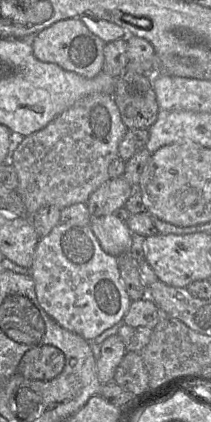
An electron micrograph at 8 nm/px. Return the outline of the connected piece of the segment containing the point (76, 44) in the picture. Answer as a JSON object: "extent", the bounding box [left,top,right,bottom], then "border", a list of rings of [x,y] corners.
{"extent":[30,18,106,78],"border":[[[79,18],[57,21],[30,38],[30,42],[34,56],[42,62],[54,63],[85,78],[93,78],[102,71],[106,42],[90,32]]]}

